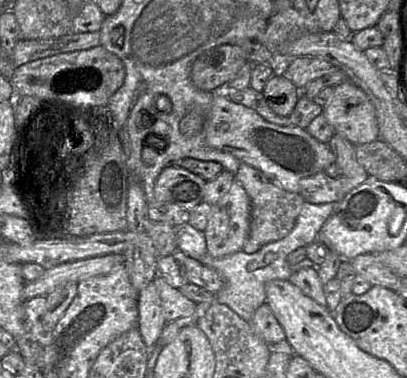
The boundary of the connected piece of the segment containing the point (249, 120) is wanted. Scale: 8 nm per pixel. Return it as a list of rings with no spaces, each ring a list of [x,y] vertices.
[[[221,89],[214,90],[203,133],[210,147],[232,154],[241,163],[261,171],[269,181],[298,194],[302,179],[330,168],[336,160],[329,145],[319,142],[305,129],[268,122],[255,110],[230,100]]]

